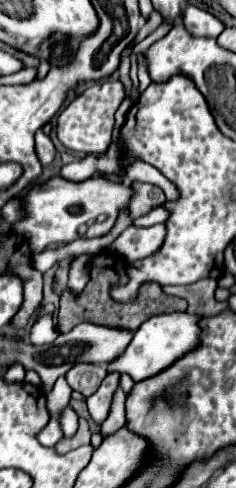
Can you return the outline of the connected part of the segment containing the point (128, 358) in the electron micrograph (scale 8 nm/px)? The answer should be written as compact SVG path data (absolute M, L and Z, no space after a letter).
M174 312L168 316L152 316L134 332L130 346L124 350L124 354L120 358L110 362L108 370L120 372L120 374L126 372L132 376L134 382L140 382L144 378L150 378L150 376L162 372L174 360L178 360L180 356L190 352L196 344L200 344L200 330L196 326L198 320L200 320L200 316L190 316L186 312L182 312L182 314Z

